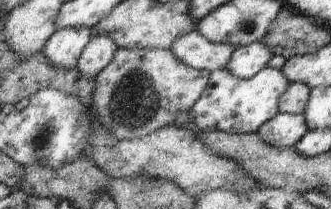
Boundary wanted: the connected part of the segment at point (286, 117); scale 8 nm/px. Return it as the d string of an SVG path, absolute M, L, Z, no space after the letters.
M278 111L278 115L261 125L257 133L268 145L292 148L308 130L302 114L285 114Z

